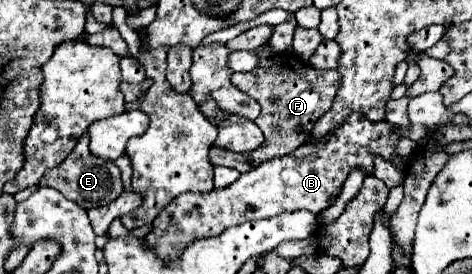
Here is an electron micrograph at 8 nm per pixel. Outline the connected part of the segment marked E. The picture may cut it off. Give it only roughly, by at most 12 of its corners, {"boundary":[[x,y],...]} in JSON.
{"boundary":[[88,134],[40,186],[86,210],[122,192],[120,170],[90,154]]}

